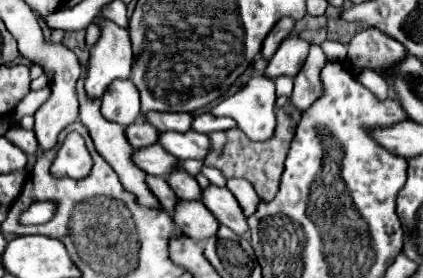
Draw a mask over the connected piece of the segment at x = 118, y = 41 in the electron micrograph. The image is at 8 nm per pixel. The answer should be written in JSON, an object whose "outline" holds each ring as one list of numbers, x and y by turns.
{"outline":[[96,17,94,23,102,27,102,35,90,51,84,87,88,95,102,97,114,79,130,77,134,53,128,29,122,29,104,17]]}

